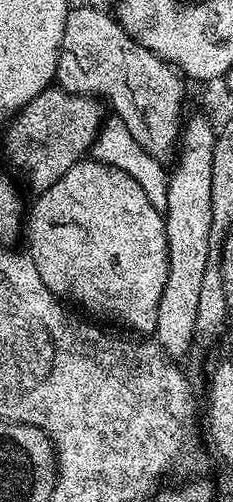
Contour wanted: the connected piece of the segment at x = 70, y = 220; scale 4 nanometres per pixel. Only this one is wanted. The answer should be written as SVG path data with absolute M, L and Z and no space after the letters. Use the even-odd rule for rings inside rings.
M82 160L67 168L51 188L40 191L33 207L27 210L27 253L43 284L51 288L56 298L68 300L74 307L82 306L77 308L94 319L106 323L121 321L133 329L130 331L149 336L153 334L159 300L163 300L163 287L167 285L169 253L165 216L147 200L147 192L139 188L132 173L119 167L100 160Z

